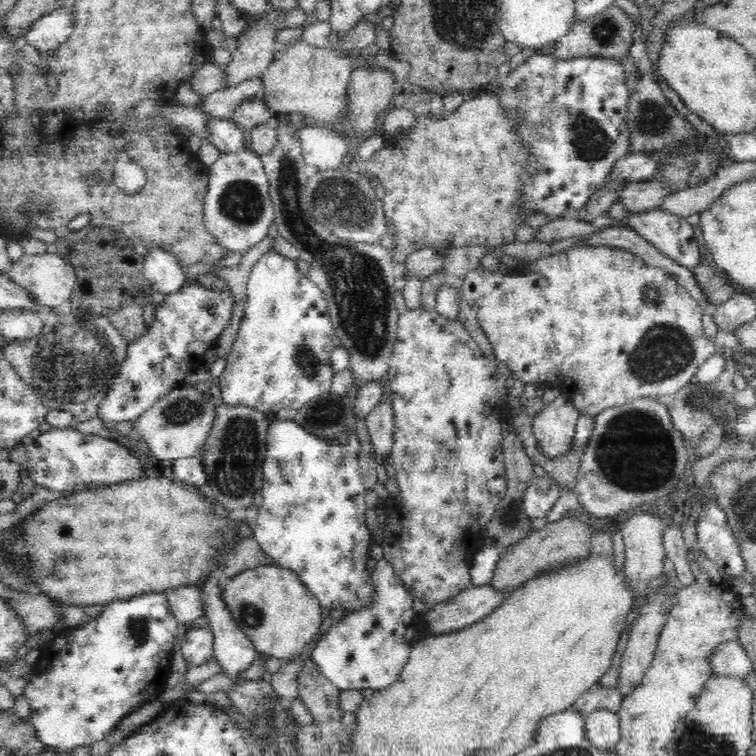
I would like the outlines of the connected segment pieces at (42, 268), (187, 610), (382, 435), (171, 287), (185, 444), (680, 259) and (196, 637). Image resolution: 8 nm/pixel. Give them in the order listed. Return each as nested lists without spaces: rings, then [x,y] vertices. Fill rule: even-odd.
[[[46,252],[41,255],[24,255],[22,260],[13,263],[8,274],[14,285],[24,291],[24,295],[28,295],[36,303],[40,313],[43,315],[46,313],[54,314],[58,306],[62,306],[64,302],[70,301],[77,284],[74,267],[66,262],[57,252]]]
[[[198,584],[164,588],[162,592],[166,595],[169,610],[176,616],[178,623],[189,626],[191,621],[203,616]]]
[[[386,396],[380,398],[374,410],[365,418],[365,423],[374,443],[377,460],[383,465],[383,457],[392,448],[396,430],[393,400]]]
[[[154,248],[145,257],[146,279],[151,290],[160,292],[164,298],[175,295],[187,285],[187,276],[176,259],[164,249]]]
[[[178,386],[137,419],[135,428],[141,433],[149,445],[151,454],[158,461],[173,462],[188,457],[202,457],[203,448],[217,417],[217,408],[222,404],[222,397],[196,394],[194,388]]]
[[[660,208],[644,210],[642,212],[627,211],[626,216],[620,222],[620,226],[632,229],[637,235],[646,239],[660,252],[667,254],[672,260],[678,262],[678,264],[692,269],[702,264],[698,242],[694,237],[694,230],[692,229],[693,226],[686,220],[686,217],[678,216]]]
[[[188,628],[181,643],[181,651],[188,665],[204,664],[213,656],[213,636],[206,628]]]

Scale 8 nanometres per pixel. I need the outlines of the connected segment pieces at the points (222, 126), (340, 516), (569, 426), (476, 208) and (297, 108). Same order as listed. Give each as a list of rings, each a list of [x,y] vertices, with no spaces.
[[[214,119],[210,128],[214,145],[221,153],[239,153],[248,150],[246,145],[246,132],[233,119]]]
[[[274,419],[266,430],[266,456],[263,466],[264,482],[260,497],[258,498],[258,519],[253,534],[255,540],[260,544],[263,552],[271,559],[273,564],[284,568],[294,569],[302,579],[302,582],[320,599],[322,606],[328,608],[345,607],[348,612],[354,611],[358,606],[366,606],[370,596],[372,596],[372,583],[370,583],[370,573],[366,571],[366,562],[370,558],[370,546],[374,543],[371,534],[365,524],[365,512],[368,508],[365,496],[368,493],[363,484],[359,471],[359,445],[354,446],[354,441],[348,444],[340,444],[337,441],[330,441],[314,436],[308,430],[304,430],[300,424],[294,420]]]
[[[560,395],[533,417],[532,434],[538,453],[558,458],[574,448],[577,424],[582,415],[572,401]]]
[[[481,94],[464,100],[454,111],[442,119],[419,110],[414,114],[412,126],[392,138],[385,138],[384,146],[366,161],[357,164],[376,176],[384,188],[383,212],[393,221],[397,230],[396,249],[392,250],[395,262],[404,262],[410,253],[408,246],[414,240],[437,242],[444,249],[460,245],[486,245],[513,242],[514,229],[525,214],[518,211],[518,186],[524,170],[526,152],[518,144],[516,132],[506,119],[494,95]]]
[[[298,40],[283,46],[275,60],[260,73],[262,97],[269,107],[279,114],[298,112],[311,115],[314,122],[330,124],[346,106],[346,84],[352,70],[353,54],[344,53],[337,46],[318,48]]]

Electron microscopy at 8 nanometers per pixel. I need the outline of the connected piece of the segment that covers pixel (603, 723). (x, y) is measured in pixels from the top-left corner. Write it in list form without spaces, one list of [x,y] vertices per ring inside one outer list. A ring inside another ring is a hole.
[[[606,708],[584,714],[588,738],[600,748],[616,748],[621,739],[619,714]]]

